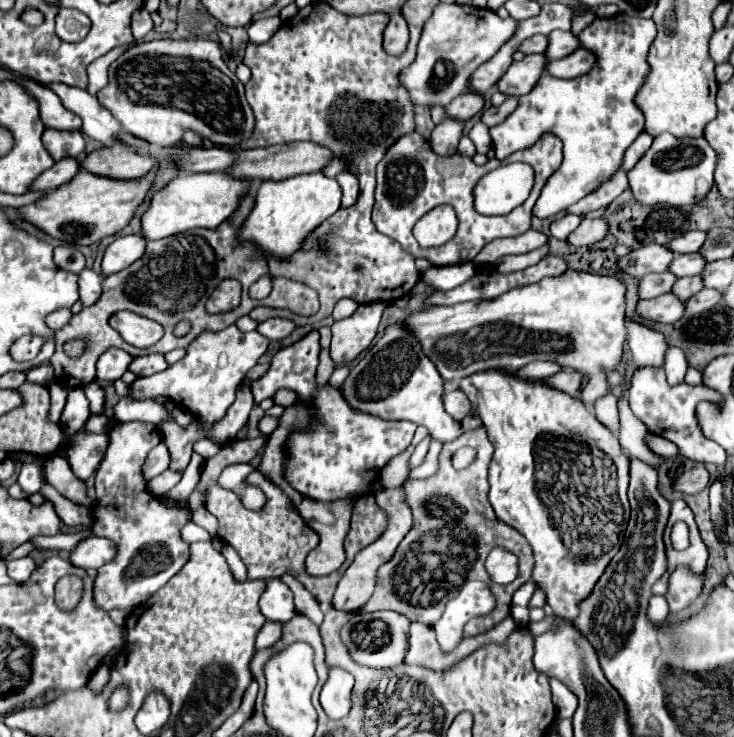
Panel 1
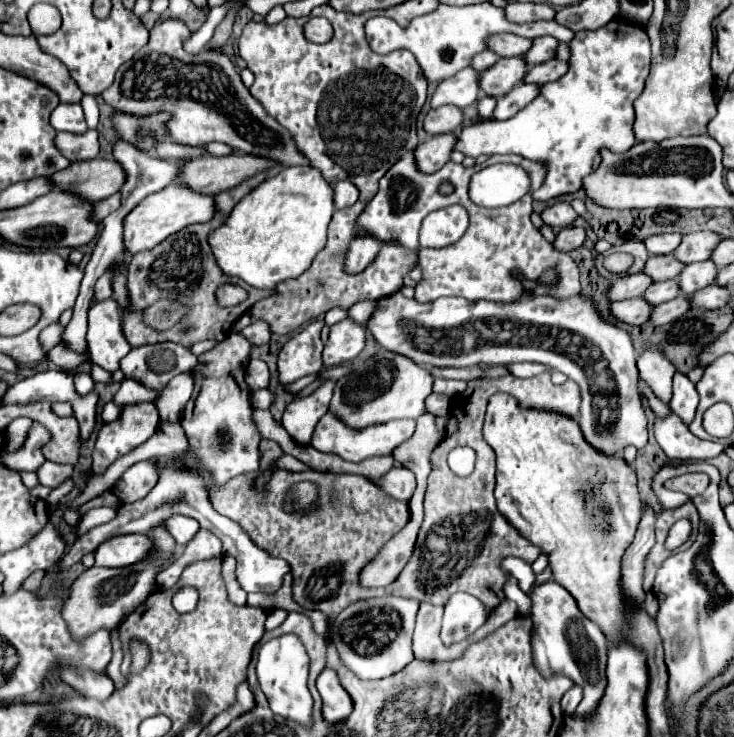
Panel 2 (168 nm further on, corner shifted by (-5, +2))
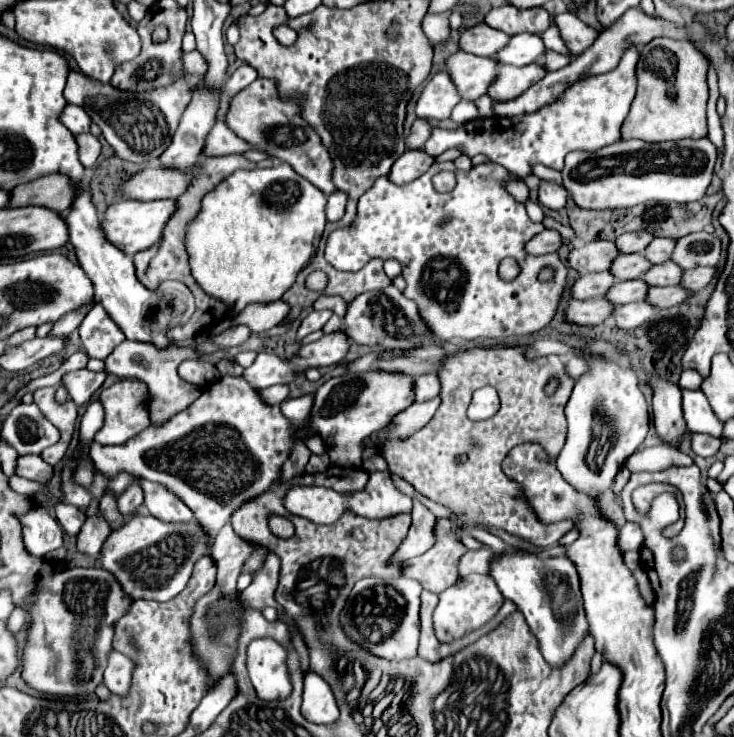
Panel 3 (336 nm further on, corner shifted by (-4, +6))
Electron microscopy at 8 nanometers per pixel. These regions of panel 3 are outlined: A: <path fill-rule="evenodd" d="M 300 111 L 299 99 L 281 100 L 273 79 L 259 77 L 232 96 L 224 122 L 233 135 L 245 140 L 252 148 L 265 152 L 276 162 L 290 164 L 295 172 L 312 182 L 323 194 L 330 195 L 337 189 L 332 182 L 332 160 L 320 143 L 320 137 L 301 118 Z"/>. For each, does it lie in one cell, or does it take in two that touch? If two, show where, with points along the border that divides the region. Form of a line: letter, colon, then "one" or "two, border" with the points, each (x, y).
A: one

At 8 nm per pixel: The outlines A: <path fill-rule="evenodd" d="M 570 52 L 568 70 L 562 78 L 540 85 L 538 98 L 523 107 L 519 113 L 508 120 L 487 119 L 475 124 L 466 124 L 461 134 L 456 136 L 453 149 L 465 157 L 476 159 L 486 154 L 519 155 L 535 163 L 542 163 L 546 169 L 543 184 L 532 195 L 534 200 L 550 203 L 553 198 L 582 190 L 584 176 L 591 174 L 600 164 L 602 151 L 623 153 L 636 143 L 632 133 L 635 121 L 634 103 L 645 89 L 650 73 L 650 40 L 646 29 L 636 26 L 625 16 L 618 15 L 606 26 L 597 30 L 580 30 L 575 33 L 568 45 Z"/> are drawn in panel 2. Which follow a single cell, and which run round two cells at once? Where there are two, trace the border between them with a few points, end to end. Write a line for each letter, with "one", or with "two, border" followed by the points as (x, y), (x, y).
A: one

